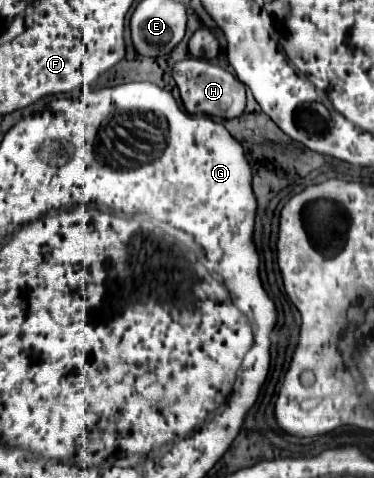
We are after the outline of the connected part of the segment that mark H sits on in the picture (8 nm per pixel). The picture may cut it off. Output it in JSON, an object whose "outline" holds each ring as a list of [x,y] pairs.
{"outline":[[[195,57],[177,61],[173,65],[173,79],[181,91],[181,101],[189,113],[199,115],[201,111],[211,117],[231,119],[231,117],[239,117],[245,109],[245,85],[235,75],[231,75],[229,71],[225,71],[223,67],[211,61],[195,59]]]}

